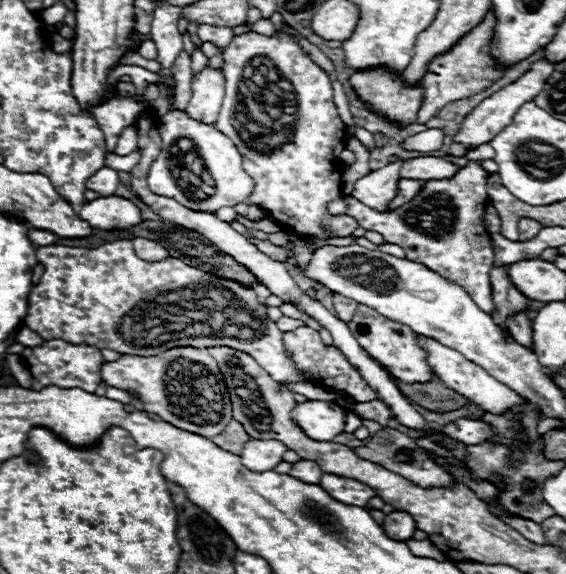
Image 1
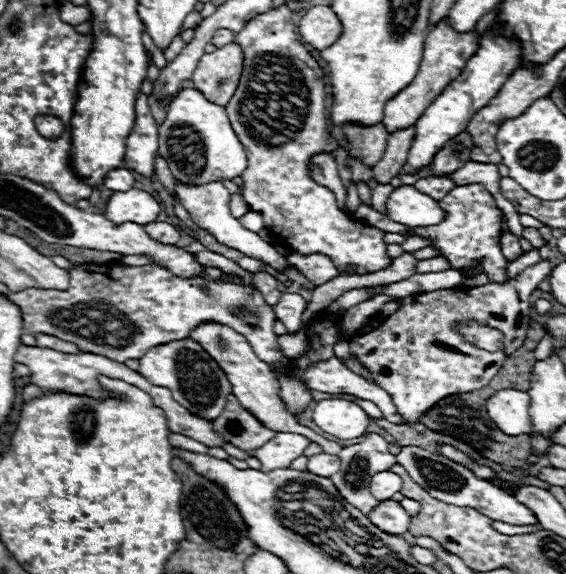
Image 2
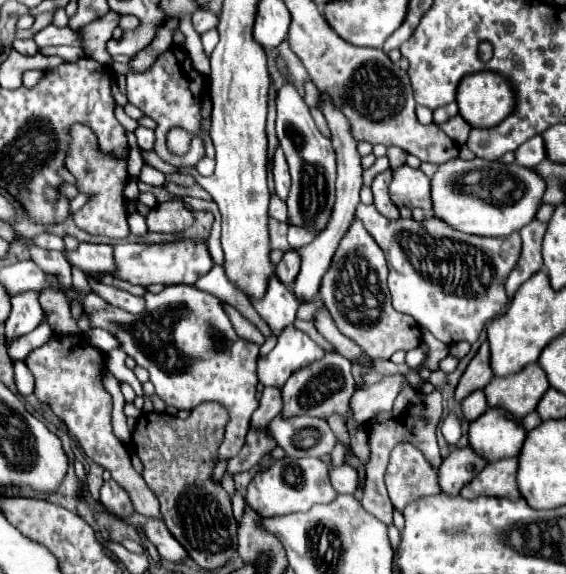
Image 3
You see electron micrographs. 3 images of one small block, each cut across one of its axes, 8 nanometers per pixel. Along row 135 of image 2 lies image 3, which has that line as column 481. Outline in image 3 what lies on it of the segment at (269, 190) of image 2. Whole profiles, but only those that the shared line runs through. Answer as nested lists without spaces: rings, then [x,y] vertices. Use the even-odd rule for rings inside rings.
[[[358,204],[356,216],[364,222],[366,230],[372,234],[376,244],[384,250],[390,266],[390,276],[388,276],[388,286],[392,294],[392,306],[398,312],[404,312],[412,316],[420,326],[428,328],[440,342],[452,344],[452,342],[476,342],[484,326],[498,318],[504,308],[508,306],[508,294],[506,294],[506,278],[510,276],[514,264],[518,262],[520,256],[520,234],[514,232],[514,236],[506,236],[502,240],[498,238],[486,238],[486,236],[474,236],[460,232],[452,226],[448,226],[444,220],[436,216],[428,216],[420,222],[414,218],[398,218],[398,220],[388,220],[374,206],[364,206]]]

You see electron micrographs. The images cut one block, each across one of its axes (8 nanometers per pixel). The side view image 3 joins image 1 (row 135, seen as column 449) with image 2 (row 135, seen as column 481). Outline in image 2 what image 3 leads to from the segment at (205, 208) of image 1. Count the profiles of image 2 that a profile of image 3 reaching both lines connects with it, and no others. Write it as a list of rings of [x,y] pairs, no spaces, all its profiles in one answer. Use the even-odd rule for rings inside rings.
[[[182,88],[166,108],[166,120],[158,126],[158,140],[160,156],[164,156],[172,176],[182,184],[202,186],[208,182],[234,180],[246,170],[244,148],[230,126],[224,106],[208,102],[194,88]]]

